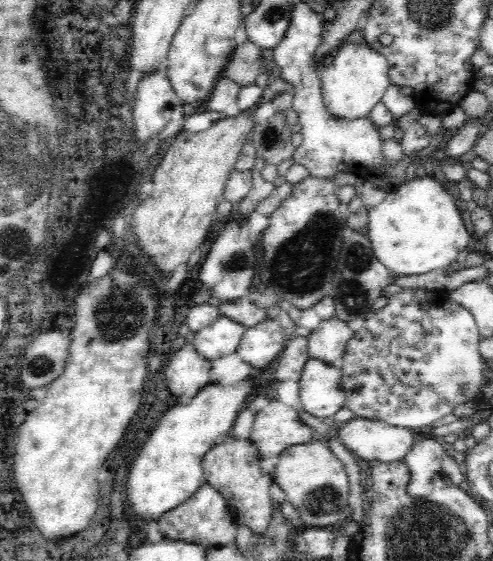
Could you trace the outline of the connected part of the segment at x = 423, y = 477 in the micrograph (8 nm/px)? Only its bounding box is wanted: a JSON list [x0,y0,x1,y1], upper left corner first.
[403,439,444,497]

